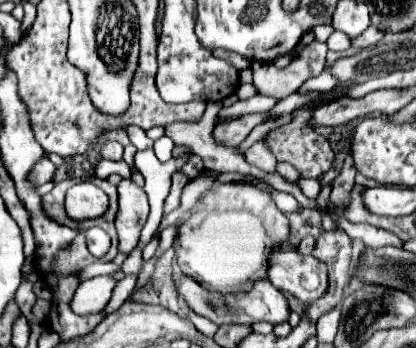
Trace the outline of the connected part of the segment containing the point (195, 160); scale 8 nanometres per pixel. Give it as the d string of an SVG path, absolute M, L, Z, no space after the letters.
M192 155L188 161L186 161L186 165L180 169L186 177L196 177L200 171L204 169L204 165L202 165L202 161L200 161L200 157L196 157L196 155Z

